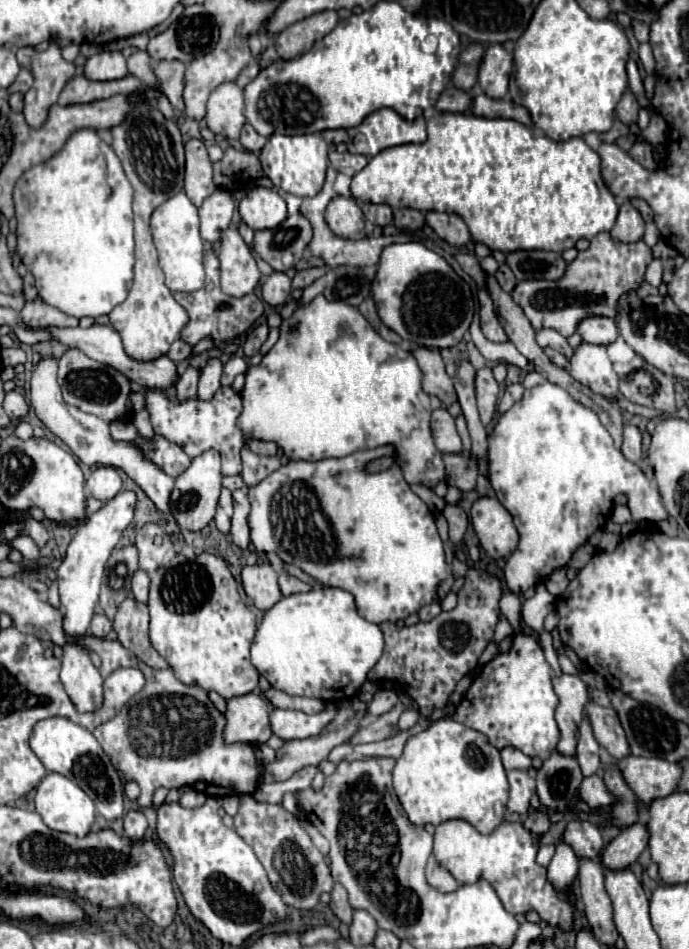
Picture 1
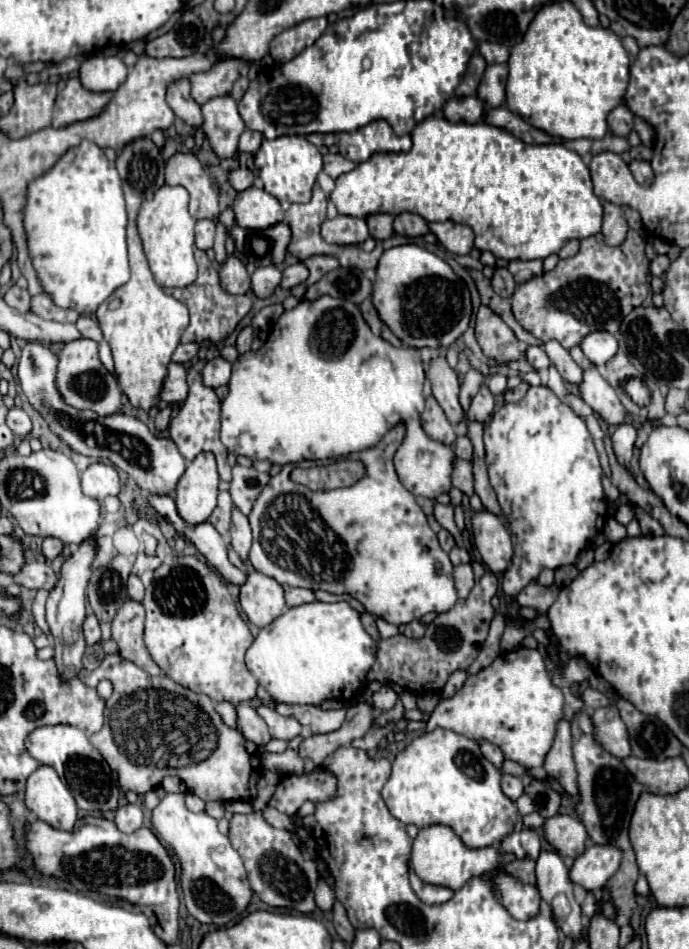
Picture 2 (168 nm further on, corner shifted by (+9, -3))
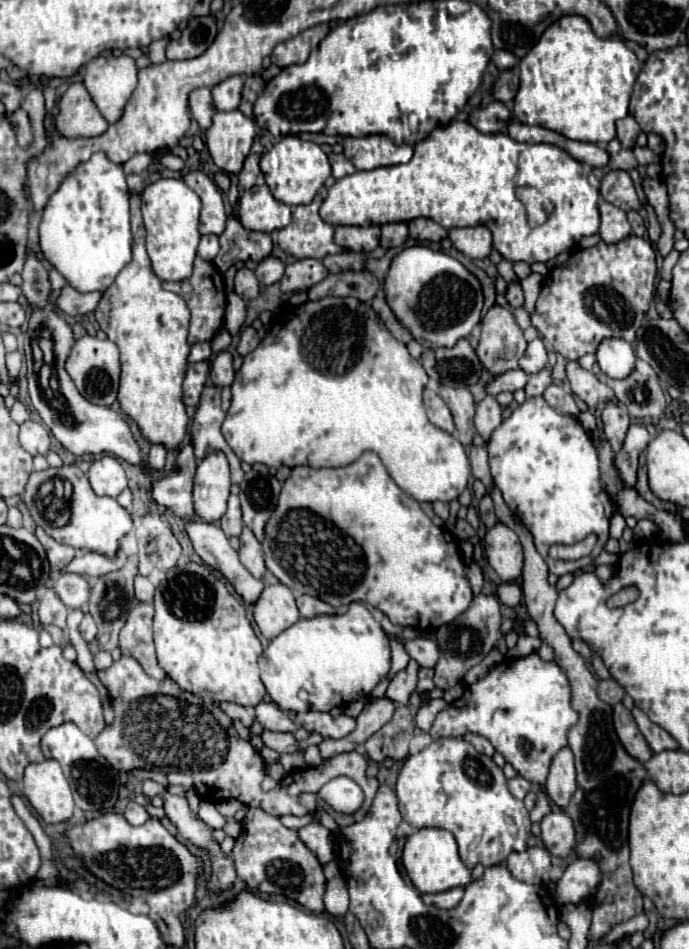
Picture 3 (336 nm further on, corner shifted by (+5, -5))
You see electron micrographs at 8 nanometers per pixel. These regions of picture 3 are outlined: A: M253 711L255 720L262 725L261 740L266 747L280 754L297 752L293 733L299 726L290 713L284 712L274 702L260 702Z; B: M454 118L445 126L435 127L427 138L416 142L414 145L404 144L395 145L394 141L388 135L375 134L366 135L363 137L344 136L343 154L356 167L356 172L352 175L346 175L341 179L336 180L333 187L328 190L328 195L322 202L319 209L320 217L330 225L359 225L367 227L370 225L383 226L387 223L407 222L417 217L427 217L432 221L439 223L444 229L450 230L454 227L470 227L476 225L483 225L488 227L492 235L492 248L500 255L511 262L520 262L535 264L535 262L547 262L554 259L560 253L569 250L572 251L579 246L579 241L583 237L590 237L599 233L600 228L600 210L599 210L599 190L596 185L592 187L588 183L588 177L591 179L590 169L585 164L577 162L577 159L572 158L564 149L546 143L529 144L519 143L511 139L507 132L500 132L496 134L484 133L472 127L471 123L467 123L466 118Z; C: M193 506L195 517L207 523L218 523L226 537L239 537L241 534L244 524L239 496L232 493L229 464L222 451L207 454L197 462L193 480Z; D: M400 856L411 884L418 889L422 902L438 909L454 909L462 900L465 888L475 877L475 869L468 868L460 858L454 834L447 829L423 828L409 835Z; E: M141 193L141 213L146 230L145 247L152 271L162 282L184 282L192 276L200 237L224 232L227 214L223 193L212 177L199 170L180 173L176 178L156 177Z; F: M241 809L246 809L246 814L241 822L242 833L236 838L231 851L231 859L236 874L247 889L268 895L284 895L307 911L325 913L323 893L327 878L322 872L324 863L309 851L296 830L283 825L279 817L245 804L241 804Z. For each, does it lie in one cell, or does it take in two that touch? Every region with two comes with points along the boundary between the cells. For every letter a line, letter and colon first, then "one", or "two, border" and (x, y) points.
A: two, border (263, 729), (286, 731), (292, 734)
B: two, border (413, 145), (412, 156), (407, 162), (357, 170)
C: two, border (231, 492), (228, 495), (225, 511), (218, 522)
D: two, border (464, 888), (460, 885), (440, 892), (421, 894)
E: two, border (178, 176), (199, 198), (198, 229), (201, 235)
F: one

